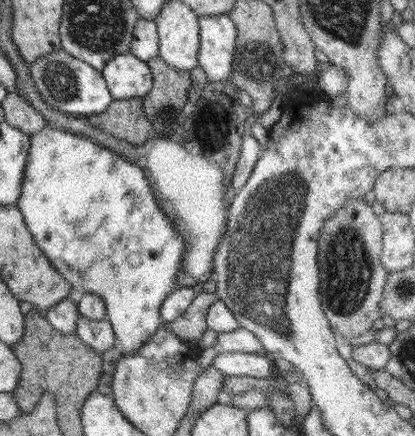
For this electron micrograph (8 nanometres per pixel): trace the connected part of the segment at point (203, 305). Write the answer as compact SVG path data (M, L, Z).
M199 293L190 306L173 321L166 322L166 327L170 329L179 339L198 340L208 328L206 313L214 301L219 300L217 293Z

